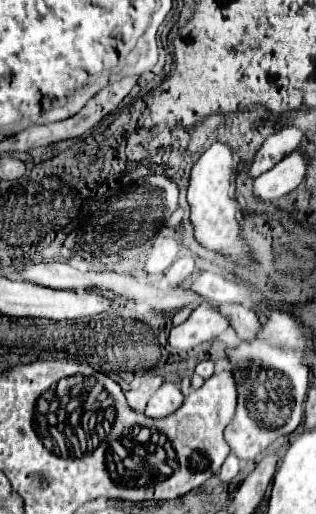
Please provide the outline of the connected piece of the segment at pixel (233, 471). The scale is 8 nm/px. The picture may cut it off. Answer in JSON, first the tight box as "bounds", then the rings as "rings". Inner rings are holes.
{"bounds":[218,455,240,483],"rings":[[[228,455],[228,459],[224,461],[224,465],[222,465],[218,477],[220,477],[220,481],[230,483],[230,481],[238,475],[238,471],[240,471],[240,461],[238,461],[234,455]]]}

